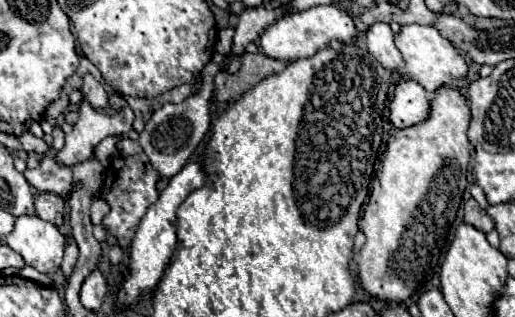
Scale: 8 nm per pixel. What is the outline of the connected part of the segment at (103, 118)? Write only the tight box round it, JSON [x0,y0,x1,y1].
[57,100,133,166]

